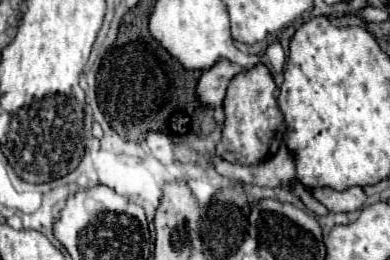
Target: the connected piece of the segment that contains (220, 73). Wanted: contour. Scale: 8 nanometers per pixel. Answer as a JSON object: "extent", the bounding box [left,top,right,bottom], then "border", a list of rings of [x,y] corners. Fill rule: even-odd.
{"extent":[197,59,243,107],"border":[[[217,59],[217,63],[203,71],[201,73],[201,79],[199,79],[199,85],[197,85],[197,95],[199,99],[205,103],[205,105],[211,105],[211,107],[219,107],[225,99],[225,93],[227,93],[227,87],[229,87],[229,81],[241,73],[243,69],[239,65],[233,65],[231,61],[227,59]]]}

